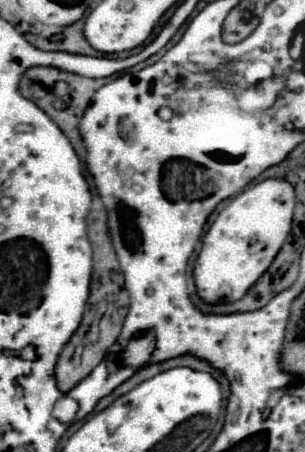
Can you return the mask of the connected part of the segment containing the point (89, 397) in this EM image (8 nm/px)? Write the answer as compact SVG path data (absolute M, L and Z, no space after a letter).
M101 361L97 365L97 371L91 371L83 381L79 381L71 393L67 393L69 397L73 397L79 403L79 411L77 411L77 419L83 419L85 415L89 415L97 401L105 395L109 395L117 385L121 385L123 381L127 381L133 375L133 367L115 367L113 371L109 371L109 367Z

